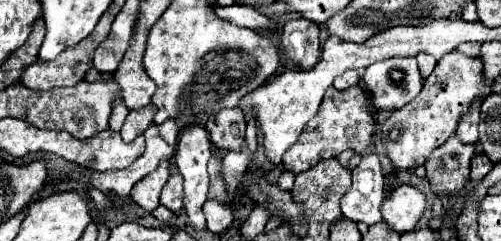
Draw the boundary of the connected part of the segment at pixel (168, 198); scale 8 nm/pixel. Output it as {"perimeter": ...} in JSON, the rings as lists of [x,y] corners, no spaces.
{"perimeter":[[[174,173],[170,175],[170,179],[166,181],[164,189],[162,189],[162,195],[160,195],[160,203],[164,207],[168,207],[174,215],[182,211],[182,175],[180,173]]]}

